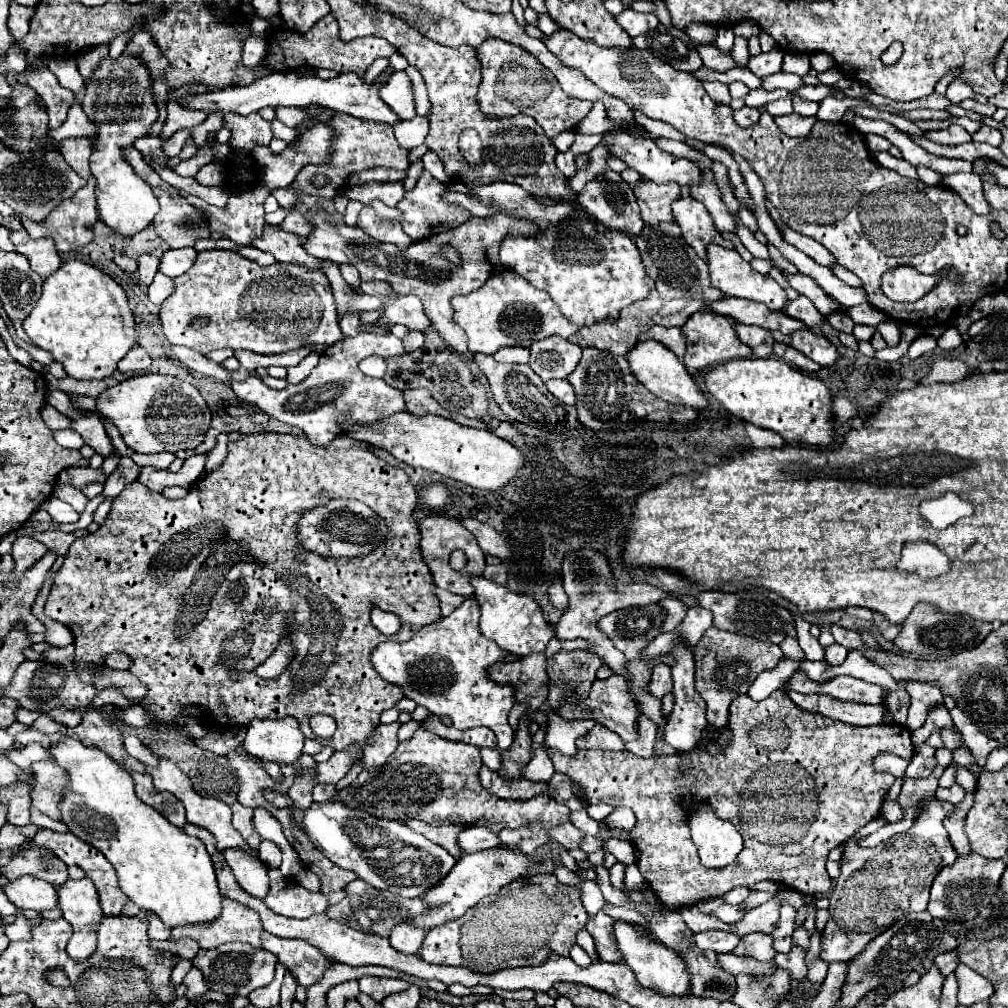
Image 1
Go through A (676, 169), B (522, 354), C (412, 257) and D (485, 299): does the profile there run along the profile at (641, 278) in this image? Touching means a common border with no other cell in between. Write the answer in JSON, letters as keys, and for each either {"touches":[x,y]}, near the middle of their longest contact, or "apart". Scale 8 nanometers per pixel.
{"A":"apart","B":"apart","C":{"touches":[512,236]},"D":{"touches":[546,293]}}

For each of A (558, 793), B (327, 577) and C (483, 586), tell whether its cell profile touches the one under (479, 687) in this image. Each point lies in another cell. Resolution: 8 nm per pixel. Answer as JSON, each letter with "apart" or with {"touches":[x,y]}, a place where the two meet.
{"A":"apart","B":{"touches":[395,641]},"C":{"touches":[482,633]}}

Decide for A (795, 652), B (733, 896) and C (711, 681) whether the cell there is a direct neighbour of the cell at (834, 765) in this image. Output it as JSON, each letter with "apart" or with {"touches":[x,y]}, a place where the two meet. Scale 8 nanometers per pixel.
{"A":"apart","B":{"touches":[732,888]},"C":{"touches":[730,704]}}

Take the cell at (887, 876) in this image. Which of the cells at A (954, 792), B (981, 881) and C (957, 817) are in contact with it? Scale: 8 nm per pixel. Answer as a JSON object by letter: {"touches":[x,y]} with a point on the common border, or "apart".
{"A":{"touches":[943,799]},"B":{"touches":[935,877]},"C":{"touches":[948,834]}}

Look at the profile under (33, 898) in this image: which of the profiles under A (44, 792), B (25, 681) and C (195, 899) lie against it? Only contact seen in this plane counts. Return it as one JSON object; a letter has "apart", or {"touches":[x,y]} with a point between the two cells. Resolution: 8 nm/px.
{"A":"apart","B":"apart","C":"apart"}

